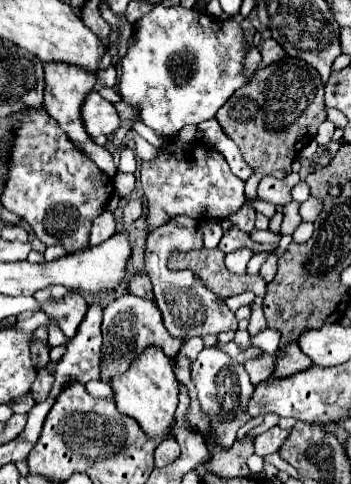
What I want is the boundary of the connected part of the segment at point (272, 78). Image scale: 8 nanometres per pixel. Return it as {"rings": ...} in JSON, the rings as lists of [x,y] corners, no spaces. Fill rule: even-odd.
{"rings":[[[284,57],[284,61],[276,61],[266,67],[258,67],[248,85],[238,89],[216,113],[218,123],[224,133],[238,145],[244,161],[252,167],[254,175],[246,181],[248,205],[240,209],[230,223],[238,229],[250,233],[254,229],[256,211],[252,209],[252,201],[256,199],[256,187],[264,175],[286,177],[292,169],[294,157],[314,139],[318,125],[326,119],[324,113],[324,85],[316,69],[302,59]]]}

